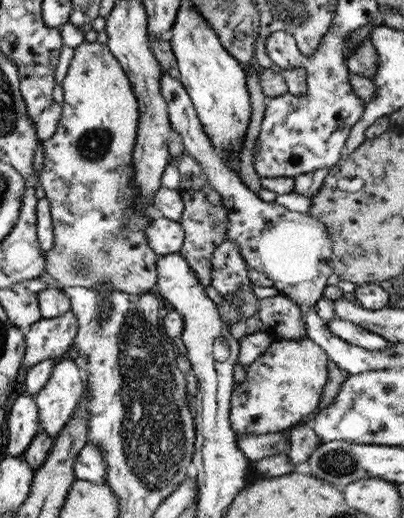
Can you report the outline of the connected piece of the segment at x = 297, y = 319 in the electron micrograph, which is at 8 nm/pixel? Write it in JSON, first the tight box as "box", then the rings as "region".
{"box":[255,295,306,340],"region":[[[283,295],[268,297],[268,299],[260,300],[258,303],[258,315],[255,318],[256,322],[260,322],[263,328],[275,337],[286,340],[298,340],[306,337],[306,323],[304,323],[304,315],[300,311],[300,307],[292,300]]]}

